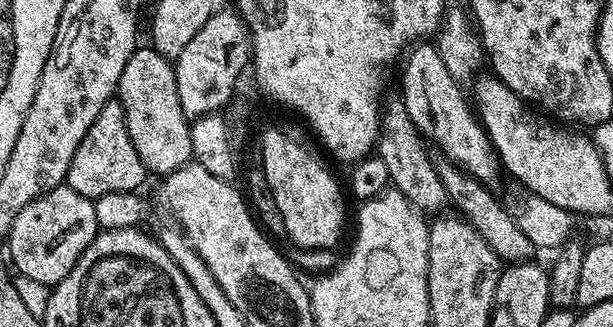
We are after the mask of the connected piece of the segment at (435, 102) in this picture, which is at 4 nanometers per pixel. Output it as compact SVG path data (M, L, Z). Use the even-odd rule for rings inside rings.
M417 42L411 45L403 57L403 64L404 69L400 72L400 88L404 91L402 99L406 106L406 114L410 114L410 122L414 122L414 126L425 141L433 145L436 143L444 151L441 153L452 163L457 164L463 172L469 172L472 177L487 186L494 185L495 180L502 176L500 157L496 154L492 139L484 131L484 126L480 123L469 97L468 100L464 97L464 92L460 89L463 88L461 81L456 80L454 74L450 74L450 70L446 70L446 62L442 62L442 54L436 49L435 43Z

